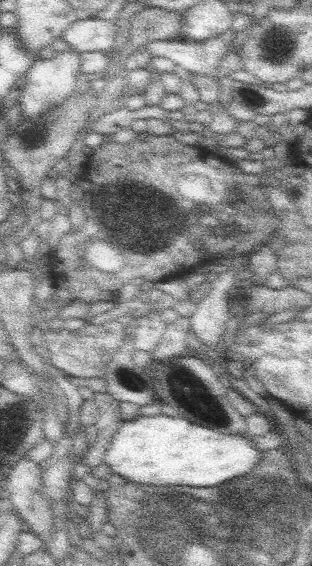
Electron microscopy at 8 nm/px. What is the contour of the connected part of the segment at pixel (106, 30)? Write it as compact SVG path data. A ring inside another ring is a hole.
M95 16L73 21L63 31L63 41L76 52L105 53L114 50L114 37L117 33L116 19L102 20Z

